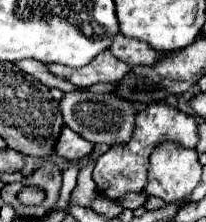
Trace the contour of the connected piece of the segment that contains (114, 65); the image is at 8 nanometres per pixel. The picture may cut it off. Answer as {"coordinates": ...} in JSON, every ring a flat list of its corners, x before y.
{"coordinates":[[109,51,99,53,89,65,83,67,67,67,67,65,57,65,57,63,47,63,45,65,55,77,61,77,65,81,71,81,77,87,89,87,93,83,115,83,125,73,129,73,131,65,125,65,117,57,113,57]]}

